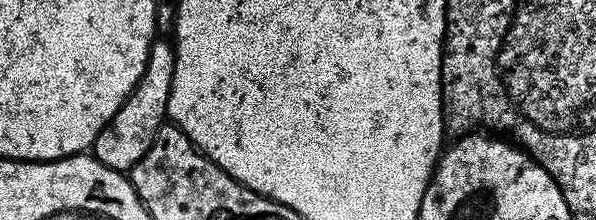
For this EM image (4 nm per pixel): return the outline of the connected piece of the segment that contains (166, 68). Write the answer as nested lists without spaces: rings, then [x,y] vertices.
[[[167,40],[153,41],[142,79],[132,89],[126,103],[119,109],[112,122],[95,134],[92,155],[96,161],[110,167],[111,170],[129,172],[139,159],[145,157],[150,144],[157,137],[161,126],[165,124],[176,56],[173,46],[164,41]]]

